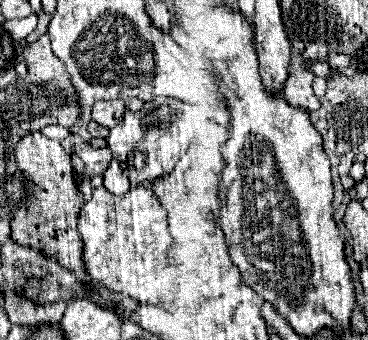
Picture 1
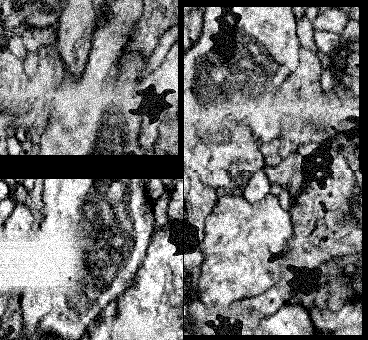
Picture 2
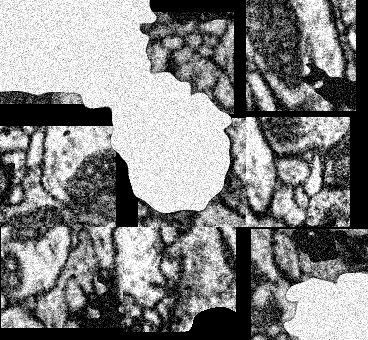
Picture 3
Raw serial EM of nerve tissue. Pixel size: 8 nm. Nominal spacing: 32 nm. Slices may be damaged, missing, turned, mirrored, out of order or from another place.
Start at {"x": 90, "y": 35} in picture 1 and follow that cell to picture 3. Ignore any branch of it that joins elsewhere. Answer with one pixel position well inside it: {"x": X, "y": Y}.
{"x": 90, "y": 162}

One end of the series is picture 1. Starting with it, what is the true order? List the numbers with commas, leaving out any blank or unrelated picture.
1, 2, 3

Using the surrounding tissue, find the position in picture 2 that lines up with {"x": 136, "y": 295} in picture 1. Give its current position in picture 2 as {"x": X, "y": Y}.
{"x": 236, "y": 299}

